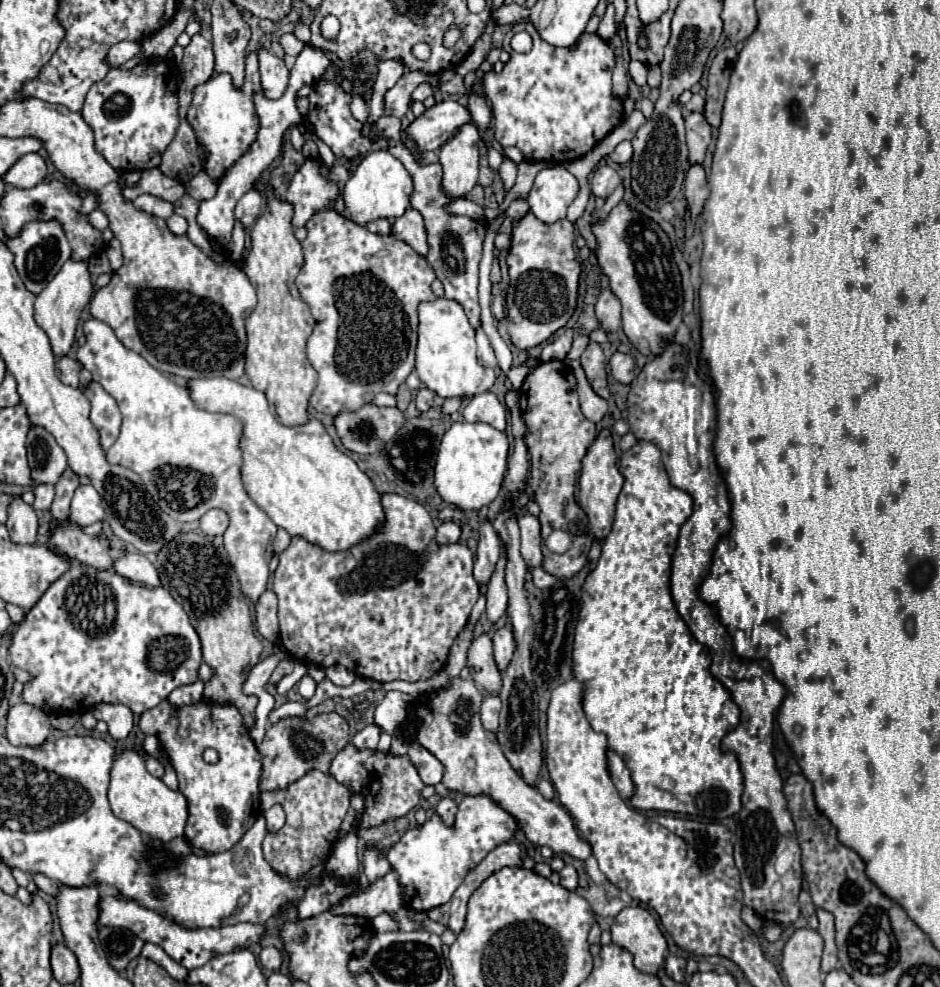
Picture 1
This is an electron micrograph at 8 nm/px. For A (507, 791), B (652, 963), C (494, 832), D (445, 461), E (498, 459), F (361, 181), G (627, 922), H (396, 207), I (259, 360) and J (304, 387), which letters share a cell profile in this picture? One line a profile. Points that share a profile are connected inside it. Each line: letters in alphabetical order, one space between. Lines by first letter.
A
B G
C
D E
F H
I J

